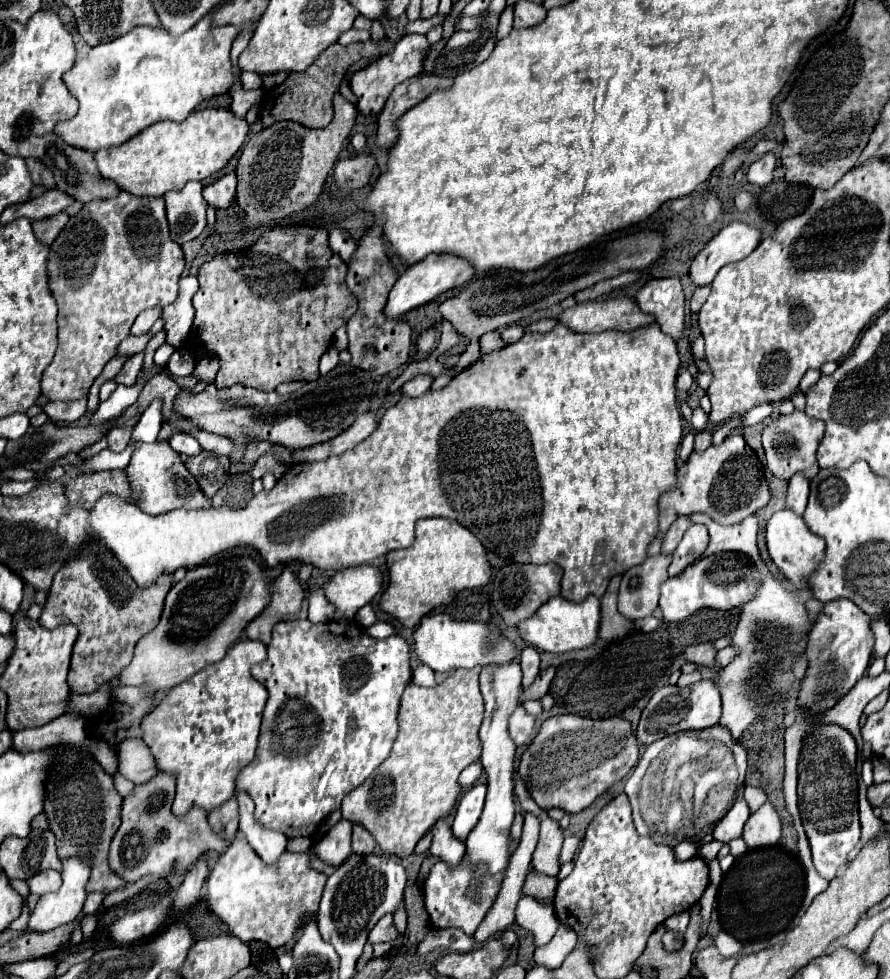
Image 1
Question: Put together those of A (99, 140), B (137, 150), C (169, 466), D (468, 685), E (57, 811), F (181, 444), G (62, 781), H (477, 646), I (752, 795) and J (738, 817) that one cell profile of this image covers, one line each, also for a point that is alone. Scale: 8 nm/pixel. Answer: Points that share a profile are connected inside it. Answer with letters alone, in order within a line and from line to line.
A
B
C
D
E G
F
H
I
J

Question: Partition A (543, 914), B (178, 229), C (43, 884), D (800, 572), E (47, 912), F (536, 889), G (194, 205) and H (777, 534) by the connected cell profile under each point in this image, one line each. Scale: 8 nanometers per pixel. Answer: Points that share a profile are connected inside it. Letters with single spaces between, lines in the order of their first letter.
A
B G
C
D H
E
F

